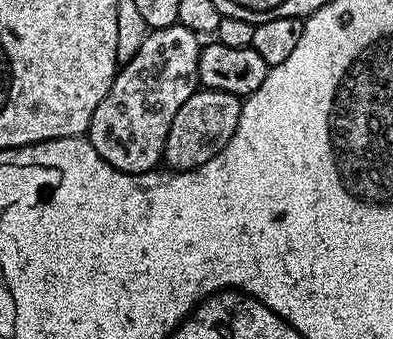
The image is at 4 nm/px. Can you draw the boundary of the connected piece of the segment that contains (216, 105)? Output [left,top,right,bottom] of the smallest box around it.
[163,89,243,171]

